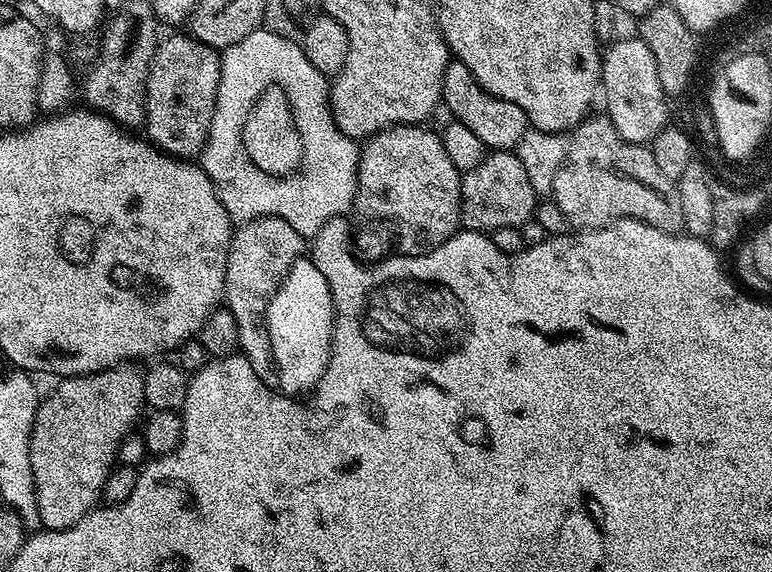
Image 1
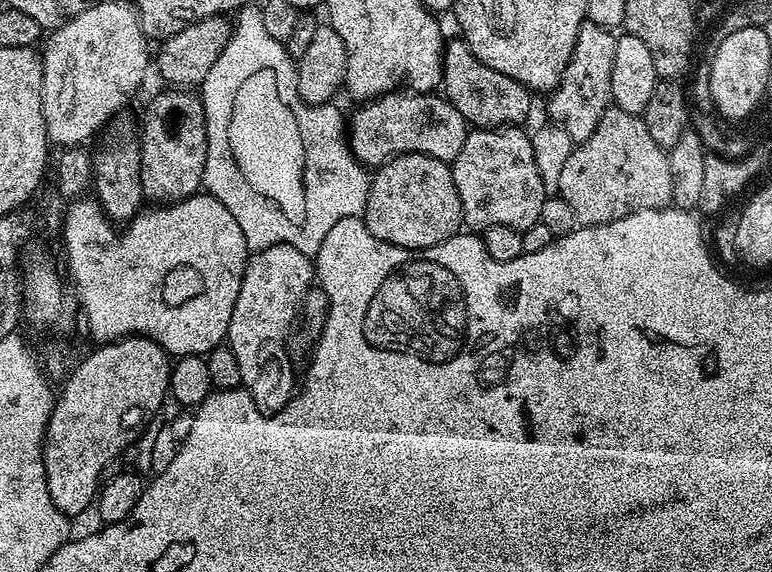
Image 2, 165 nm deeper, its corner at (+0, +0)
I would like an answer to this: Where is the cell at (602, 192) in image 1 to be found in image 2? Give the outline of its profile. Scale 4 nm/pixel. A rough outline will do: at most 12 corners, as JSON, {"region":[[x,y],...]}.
{"region":[[609,106],[558,194],[584,226],[672,204],[643,115]]}

